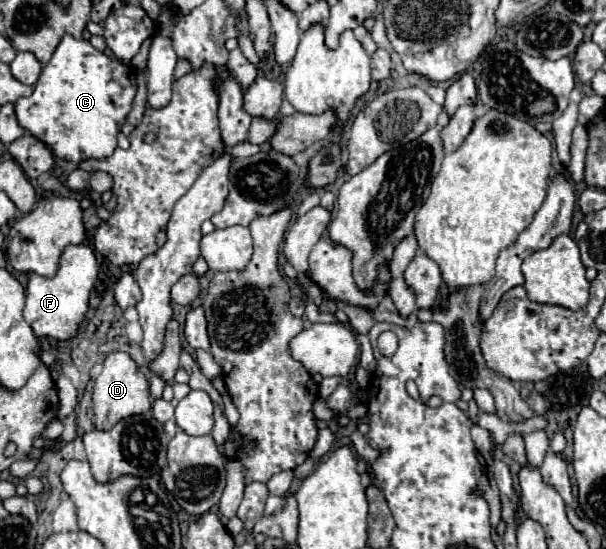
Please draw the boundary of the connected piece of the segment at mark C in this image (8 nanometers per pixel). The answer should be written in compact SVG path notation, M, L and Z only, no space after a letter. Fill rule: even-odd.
M66 34L60 46L56 48L56 52L52 54L50 62L42 68L42 74L34 84L32 96L20 98L16 102L16 118L18 124L24 130L28 130L36 140L46 144L56 158L74 164L80 164L90 158L106 160L116 148L116 136L132 108L136 88L138 88L136 74L130 70L130 66L108 58L104 52L94 48L88 40L82 38L76 40L70 34Z

